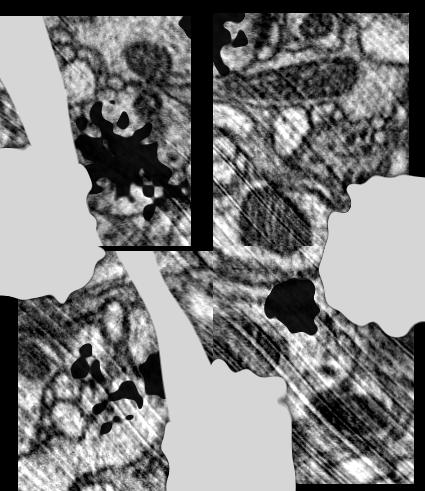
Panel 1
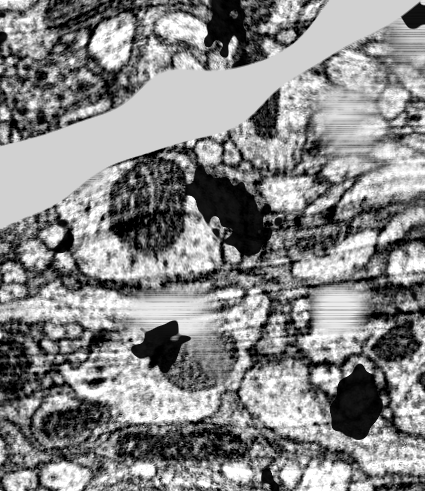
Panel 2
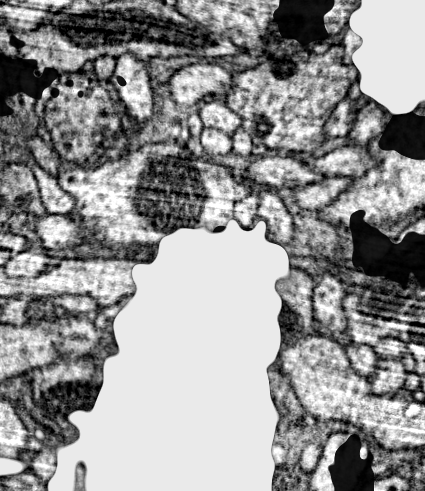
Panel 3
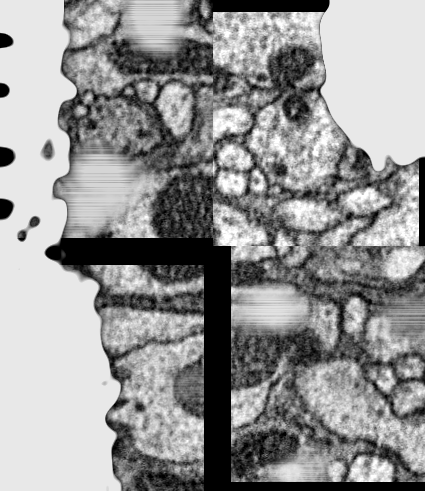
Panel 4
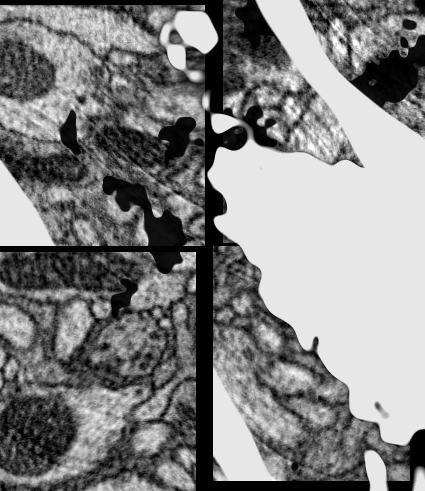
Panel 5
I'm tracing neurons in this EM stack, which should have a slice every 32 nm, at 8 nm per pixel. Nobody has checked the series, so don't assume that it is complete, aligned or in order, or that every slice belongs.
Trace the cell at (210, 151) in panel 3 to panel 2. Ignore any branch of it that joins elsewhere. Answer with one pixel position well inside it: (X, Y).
(208, 153)

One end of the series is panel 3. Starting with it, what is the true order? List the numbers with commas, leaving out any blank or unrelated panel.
3, 5, 4, 1, 2

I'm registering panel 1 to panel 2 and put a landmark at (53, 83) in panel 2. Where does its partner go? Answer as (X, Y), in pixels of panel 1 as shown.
(336, 152)

